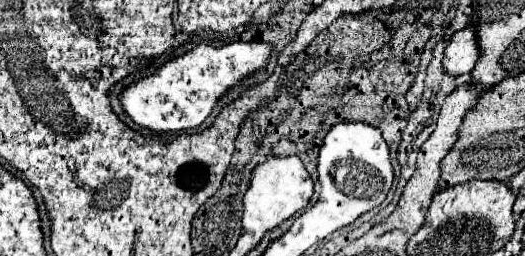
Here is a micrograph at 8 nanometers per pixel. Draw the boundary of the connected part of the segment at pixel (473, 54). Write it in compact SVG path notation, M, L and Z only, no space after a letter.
M466 27L452 35L452 43L444 51L444 69L450 75L464 75L474 69L480 59L480 47L474 27Z

